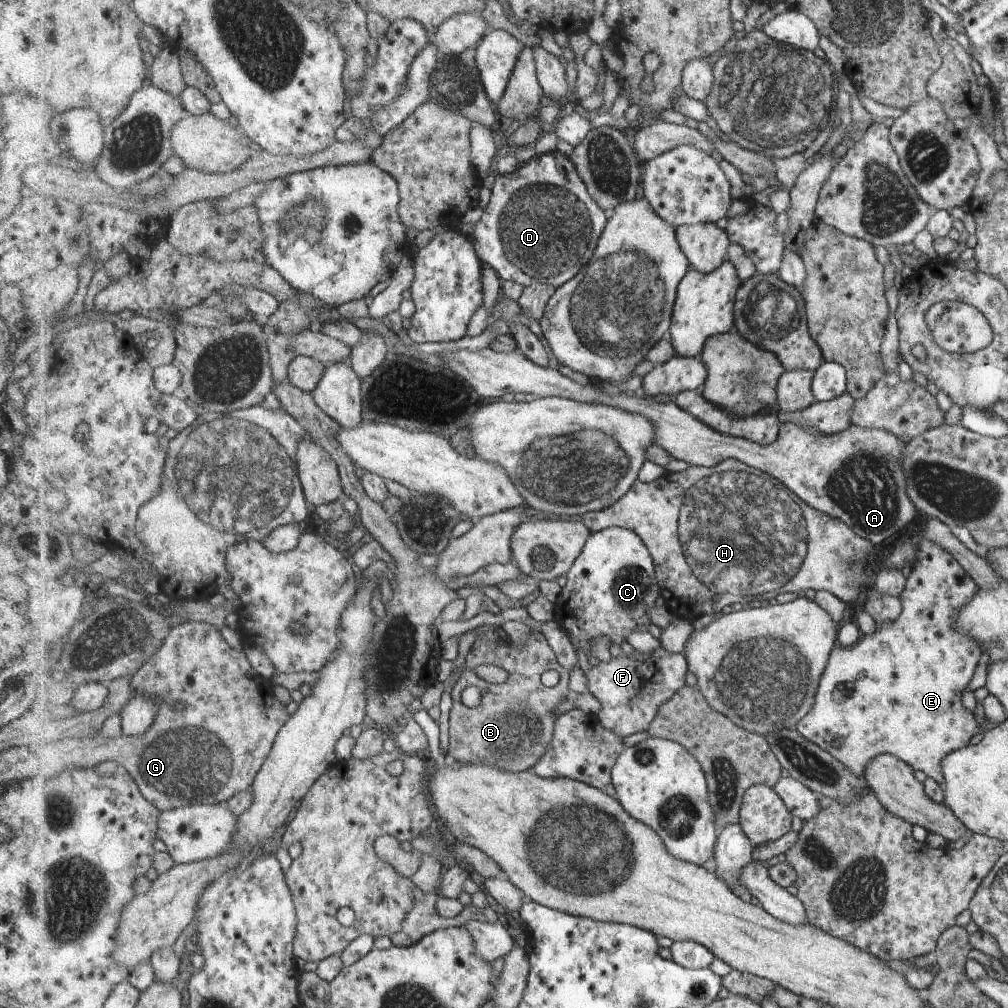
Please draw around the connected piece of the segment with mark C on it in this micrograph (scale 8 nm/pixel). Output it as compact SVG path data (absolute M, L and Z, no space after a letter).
M612 527L592 533L580 558L577 558L566 577L565 589L562 588L563 596L559 598L556 606L556 622L571 635L573 646L583 650L587 656L591 655L589 640L597 636L607 635L611 649L614 650L627 641L627 636L633 630L644 632L646 627L652 624L649 610L655 606L655 600L661 596L660 584L657 582L656 566L651 551L635 531L624 527Z

